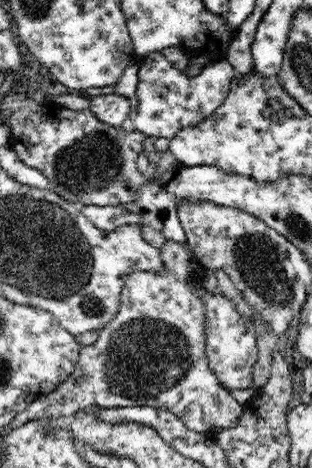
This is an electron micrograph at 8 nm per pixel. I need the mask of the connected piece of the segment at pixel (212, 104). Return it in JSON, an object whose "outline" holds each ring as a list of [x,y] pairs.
{"outline":[[[160,51],[148,53],[137,62],[140,66],[138,85],[129,118],[136,131],[146,134],[148,139],[170,139],[184,126],[199,124],[224,103],[231,81],[237,75],[228,60],[222,60],[208,63],[200,75],[188,77],[184,69],[176,69]]]}

